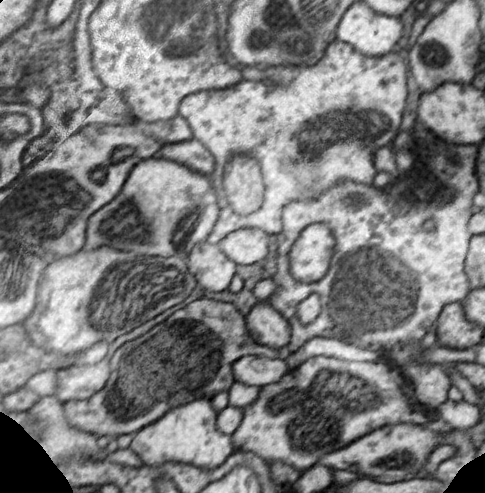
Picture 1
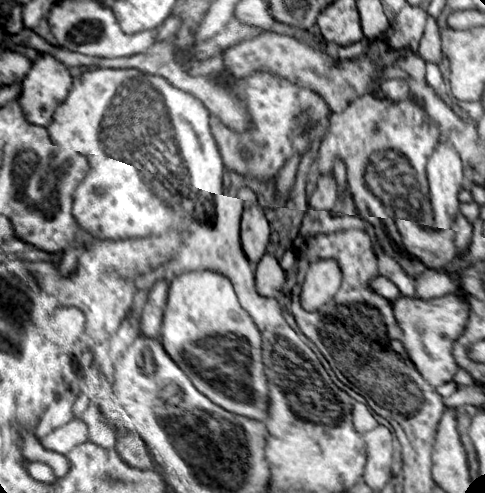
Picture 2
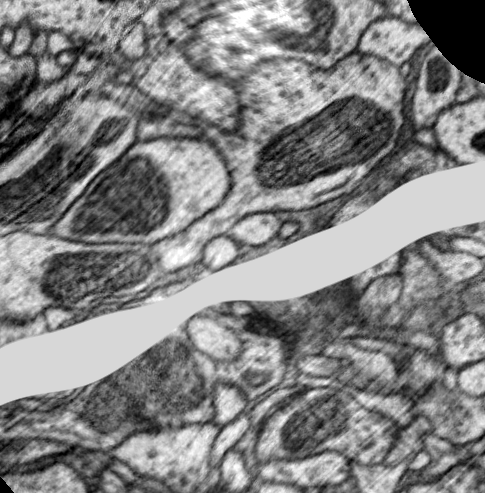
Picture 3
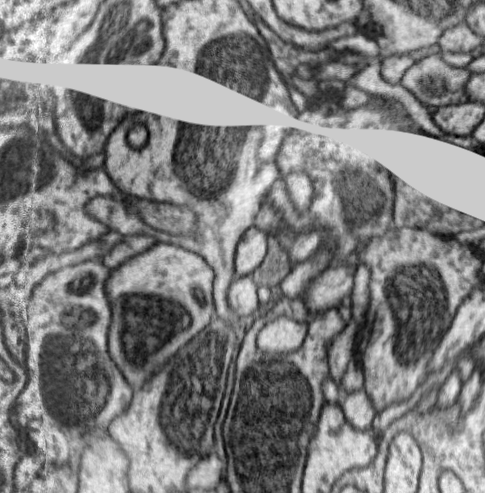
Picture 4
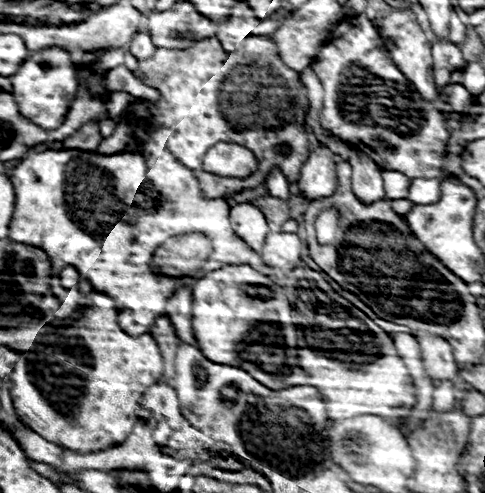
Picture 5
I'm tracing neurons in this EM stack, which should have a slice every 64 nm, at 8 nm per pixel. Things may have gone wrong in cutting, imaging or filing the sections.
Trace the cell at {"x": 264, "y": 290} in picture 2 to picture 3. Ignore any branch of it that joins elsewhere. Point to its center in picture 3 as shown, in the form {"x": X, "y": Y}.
{"x": 217, "y": 254}

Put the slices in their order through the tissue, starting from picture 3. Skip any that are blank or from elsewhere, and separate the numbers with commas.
3, 2, 4, 5, 1

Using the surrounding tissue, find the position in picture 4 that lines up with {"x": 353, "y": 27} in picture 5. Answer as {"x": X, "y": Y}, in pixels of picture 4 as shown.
{"x": 468, "y": 251}

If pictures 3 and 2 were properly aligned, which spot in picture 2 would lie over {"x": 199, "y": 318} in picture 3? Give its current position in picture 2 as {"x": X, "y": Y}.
{"x": 303, "y": 300}

